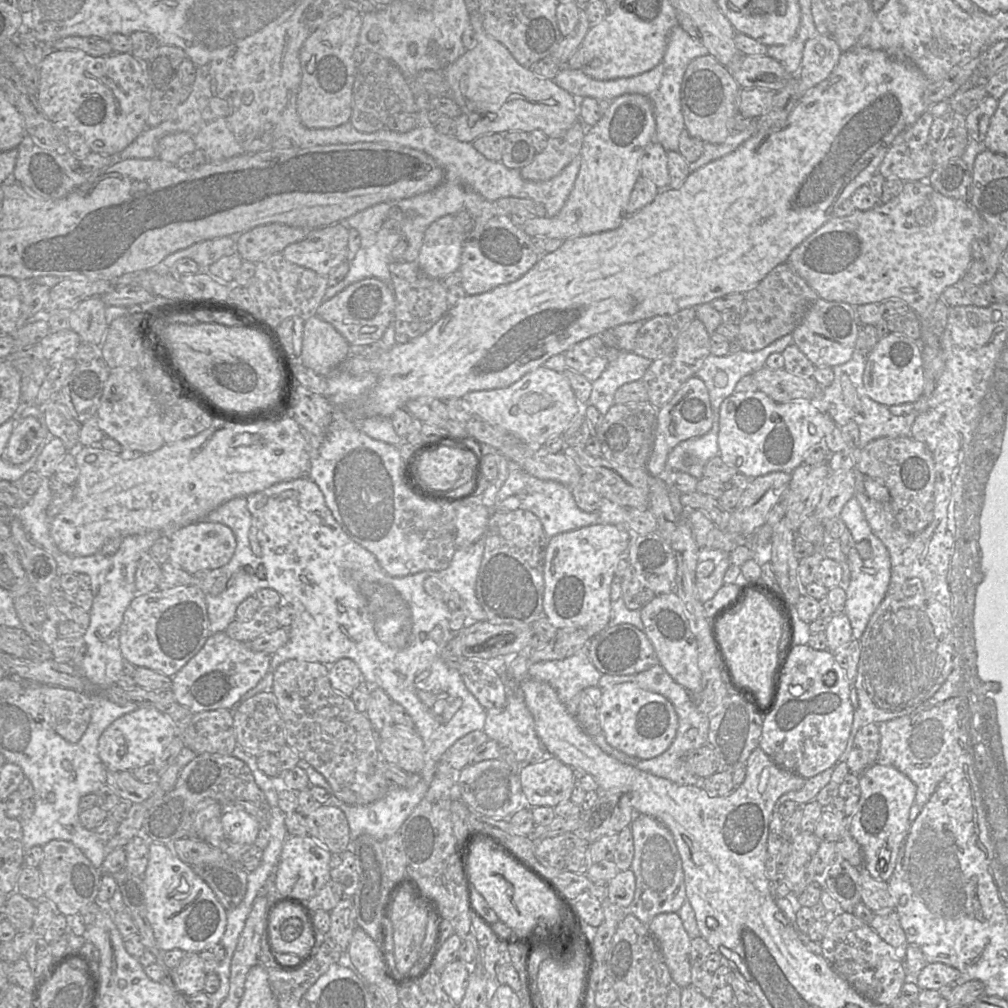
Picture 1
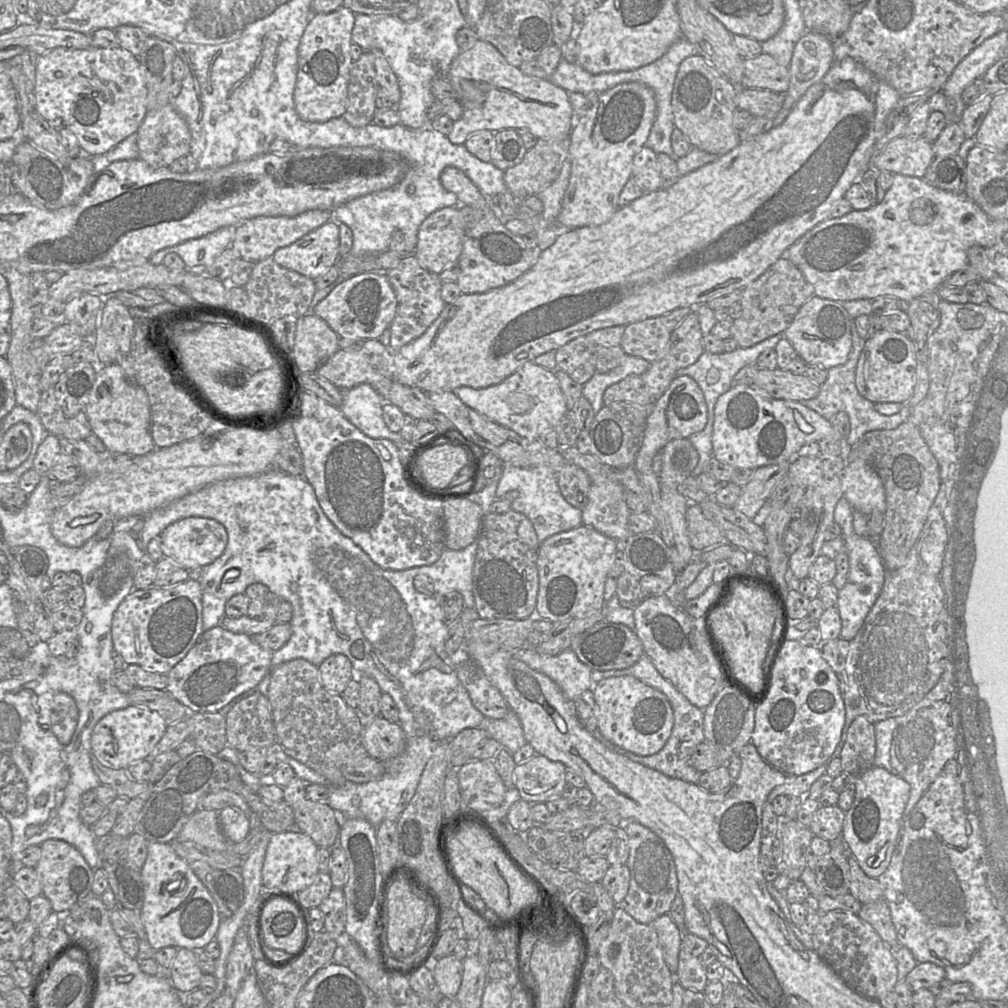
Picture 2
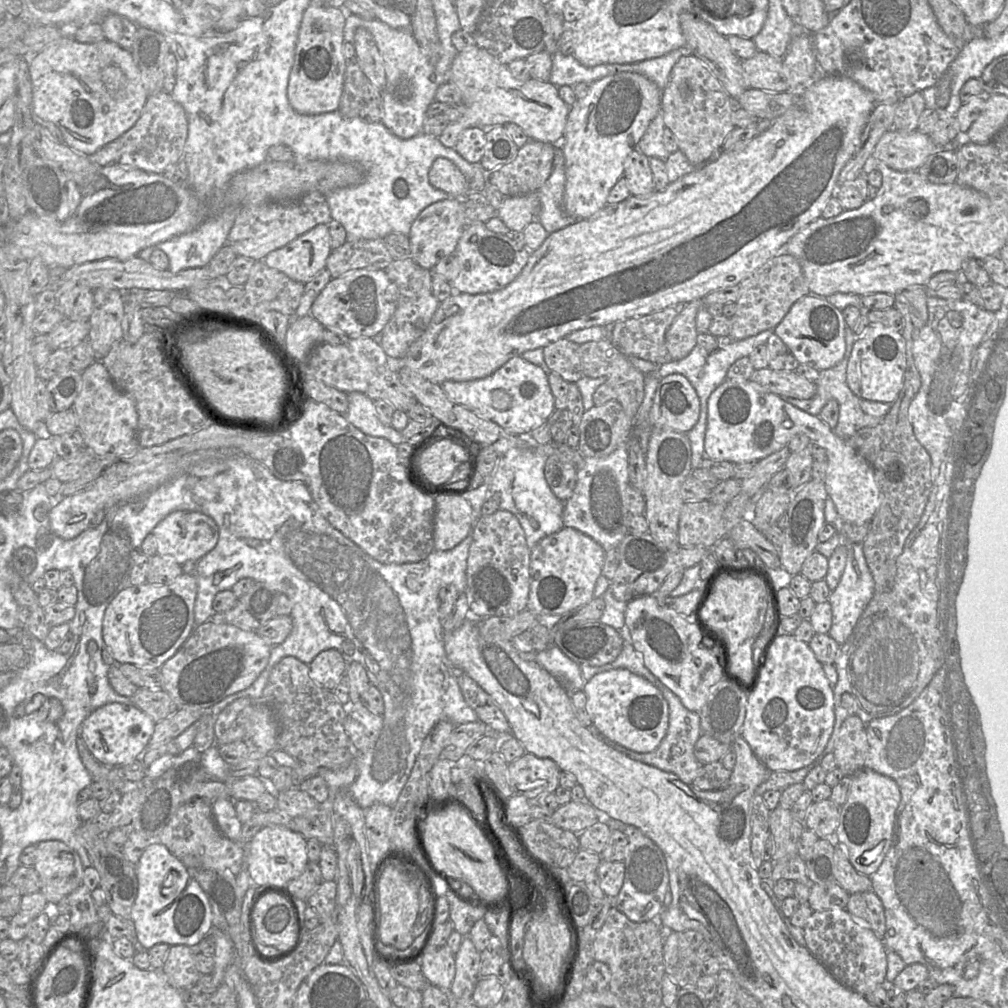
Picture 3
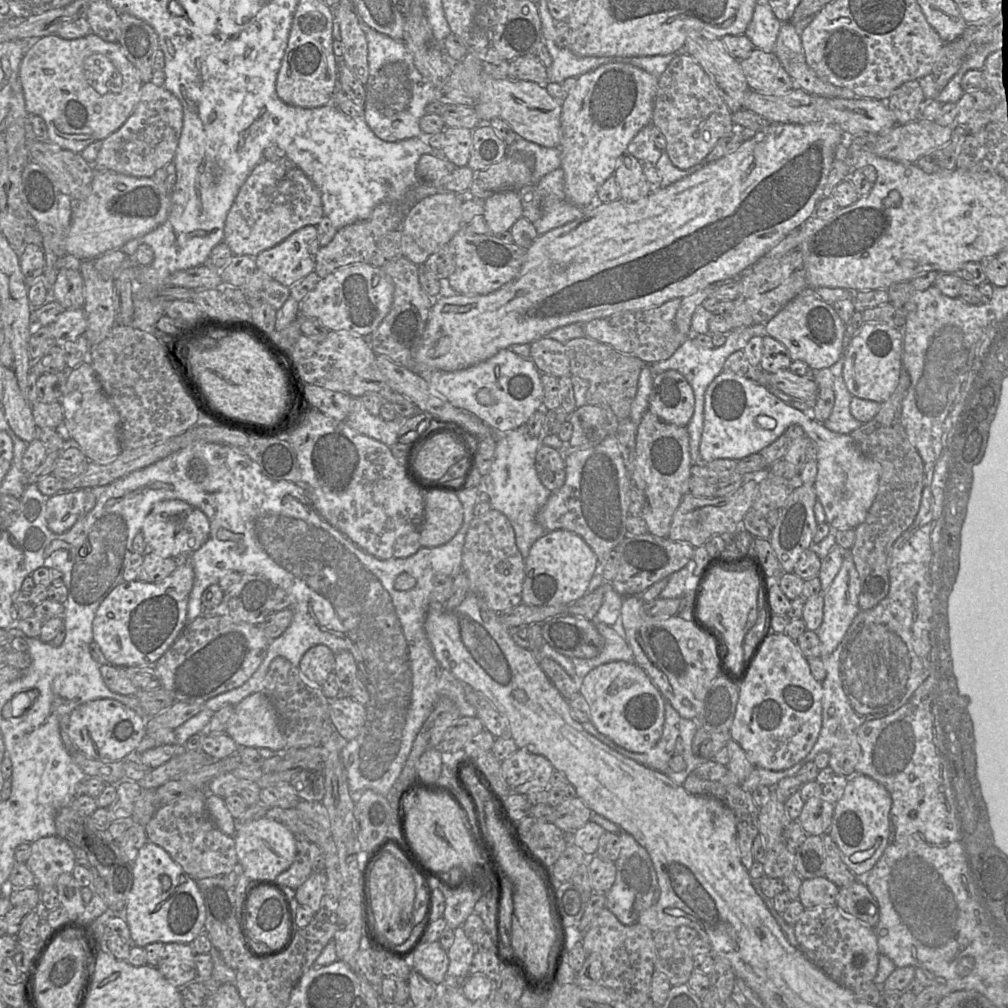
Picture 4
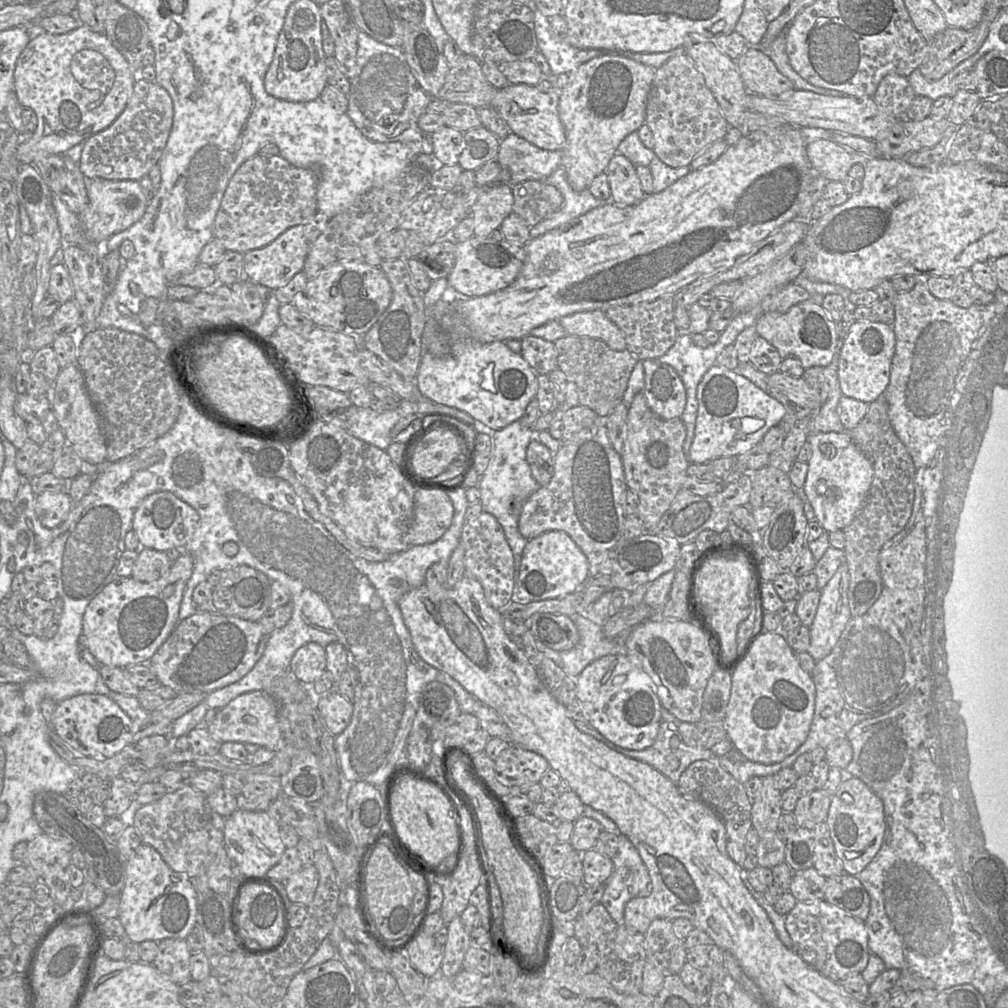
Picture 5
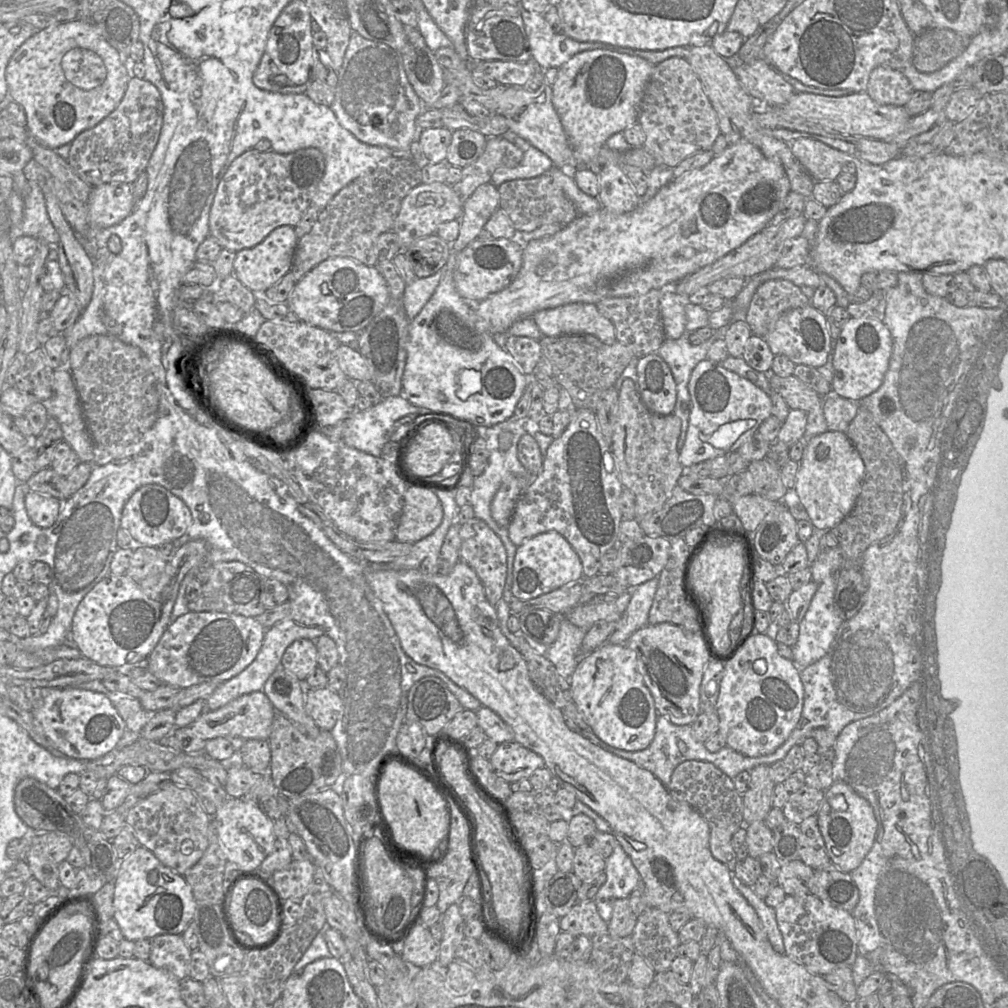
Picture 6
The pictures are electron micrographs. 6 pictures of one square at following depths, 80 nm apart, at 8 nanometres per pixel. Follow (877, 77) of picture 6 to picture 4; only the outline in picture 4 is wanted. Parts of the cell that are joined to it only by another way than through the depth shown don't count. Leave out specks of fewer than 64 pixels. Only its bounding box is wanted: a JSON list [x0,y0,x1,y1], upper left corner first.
[885,81,924,125]

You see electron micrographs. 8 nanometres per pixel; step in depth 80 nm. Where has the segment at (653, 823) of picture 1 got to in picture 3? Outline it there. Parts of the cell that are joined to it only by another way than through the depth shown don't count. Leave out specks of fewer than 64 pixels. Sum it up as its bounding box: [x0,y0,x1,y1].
[613,825,672,922]

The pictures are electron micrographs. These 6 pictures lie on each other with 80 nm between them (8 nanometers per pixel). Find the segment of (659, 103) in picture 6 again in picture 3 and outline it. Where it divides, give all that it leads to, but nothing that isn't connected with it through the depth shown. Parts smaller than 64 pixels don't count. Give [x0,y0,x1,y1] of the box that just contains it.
[660,54,736,165]

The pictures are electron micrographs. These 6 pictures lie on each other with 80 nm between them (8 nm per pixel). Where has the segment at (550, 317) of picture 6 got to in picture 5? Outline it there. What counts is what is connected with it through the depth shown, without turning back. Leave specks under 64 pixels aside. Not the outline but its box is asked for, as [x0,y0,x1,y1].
[558,310,627,351]

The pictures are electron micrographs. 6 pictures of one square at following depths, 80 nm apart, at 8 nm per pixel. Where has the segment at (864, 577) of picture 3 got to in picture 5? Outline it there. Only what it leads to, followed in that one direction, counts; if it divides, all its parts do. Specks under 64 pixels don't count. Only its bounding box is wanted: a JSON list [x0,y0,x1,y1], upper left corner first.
[807,562,851,661]

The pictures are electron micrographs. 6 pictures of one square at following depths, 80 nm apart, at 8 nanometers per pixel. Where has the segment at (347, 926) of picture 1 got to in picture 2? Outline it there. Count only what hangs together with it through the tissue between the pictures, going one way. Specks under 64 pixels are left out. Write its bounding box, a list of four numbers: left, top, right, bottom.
[318,887,352,947]

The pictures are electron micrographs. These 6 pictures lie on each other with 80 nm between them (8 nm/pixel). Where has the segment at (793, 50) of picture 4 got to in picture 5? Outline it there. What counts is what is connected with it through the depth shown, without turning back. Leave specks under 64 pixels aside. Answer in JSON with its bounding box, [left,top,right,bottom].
[764,33,848,97]

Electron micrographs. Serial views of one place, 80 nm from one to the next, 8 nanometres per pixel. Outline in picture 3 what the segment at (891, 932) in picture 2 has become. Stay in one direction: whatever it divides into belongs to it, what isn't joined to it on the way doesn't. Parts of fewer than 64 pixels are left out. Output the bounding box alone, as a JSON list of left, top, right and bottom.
[846,891,886,939]

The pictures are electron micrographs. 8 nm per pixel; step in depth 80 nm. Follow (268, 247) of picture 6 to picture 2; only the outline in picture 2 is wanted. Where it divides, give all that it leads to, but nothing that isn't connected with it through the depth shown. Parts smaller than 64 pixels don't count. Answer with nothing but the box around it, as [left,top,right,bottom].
[272,220,340,280]

